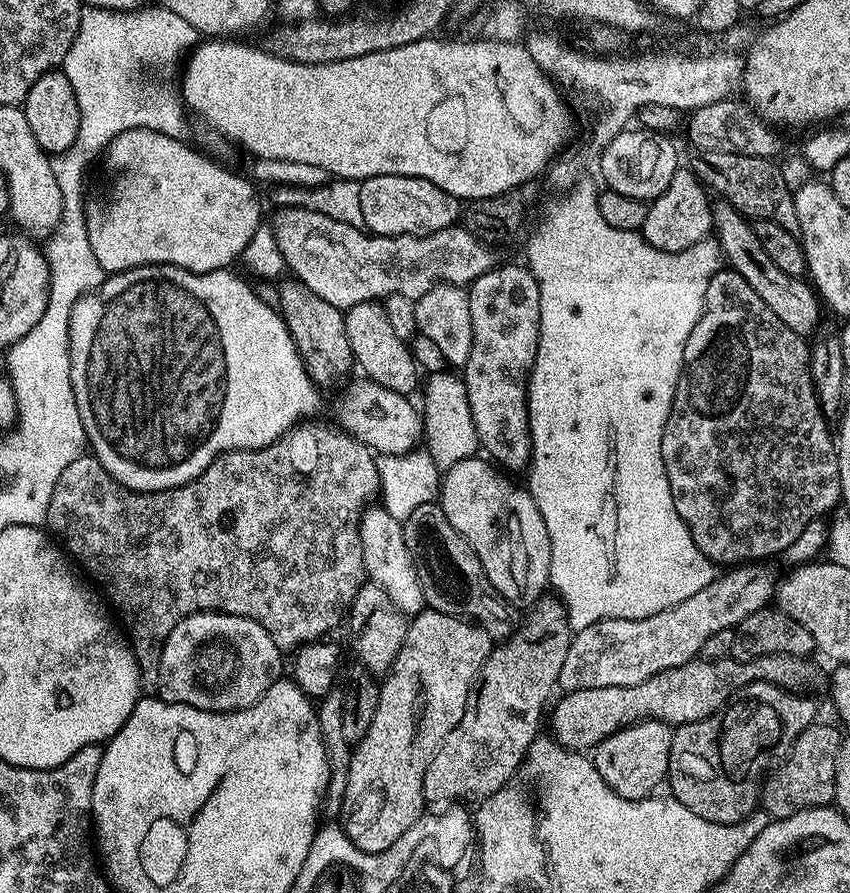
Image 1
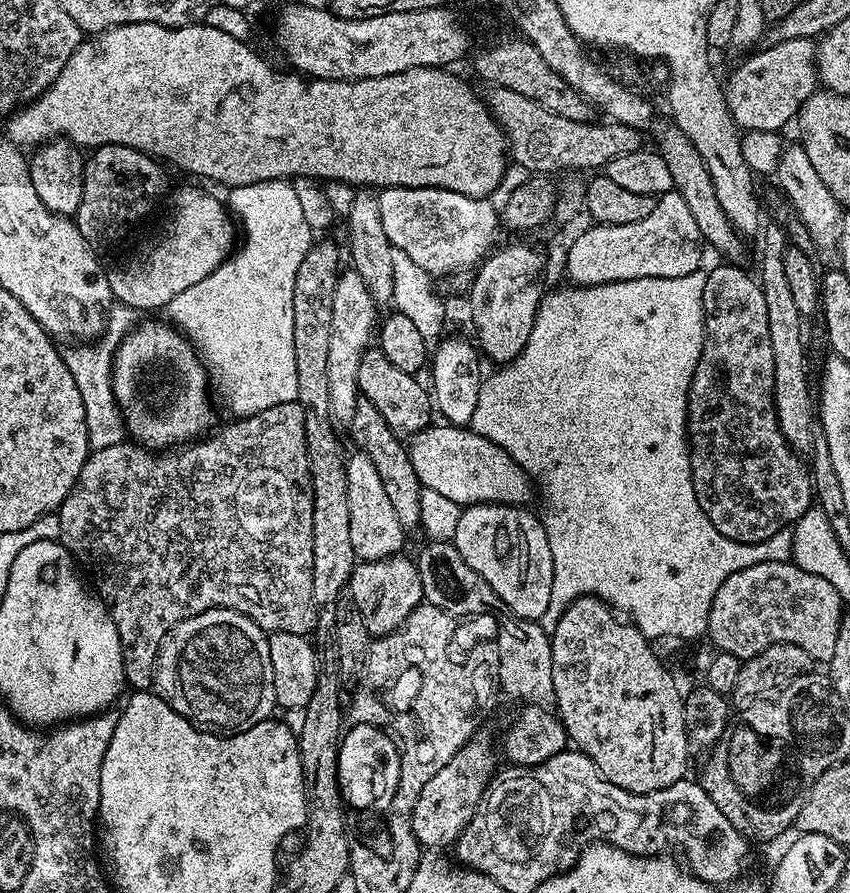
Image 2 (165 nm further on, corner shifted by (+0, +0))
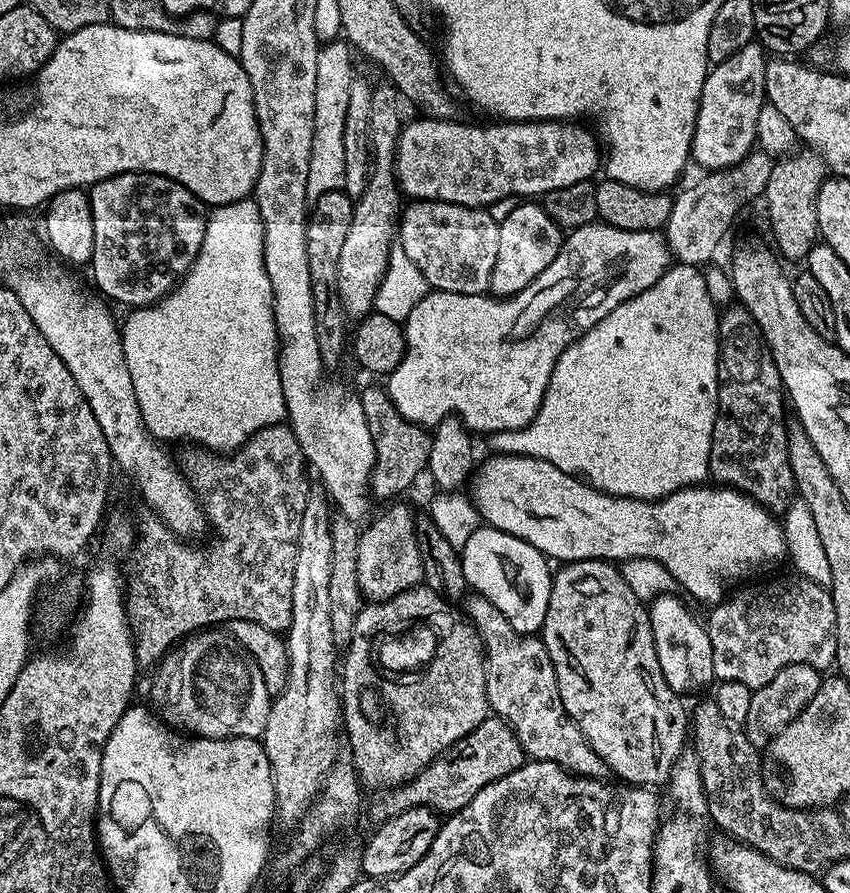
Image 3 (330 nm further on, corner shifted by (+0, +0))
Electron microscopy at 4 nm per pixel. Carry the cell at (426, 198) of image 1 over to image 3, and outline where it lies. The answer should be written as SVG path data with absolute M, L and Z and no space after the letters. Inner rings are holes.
M413 200L398 220L398 246L425 276L429 289L482 296L488 292L500 225L491 211L437 200Z

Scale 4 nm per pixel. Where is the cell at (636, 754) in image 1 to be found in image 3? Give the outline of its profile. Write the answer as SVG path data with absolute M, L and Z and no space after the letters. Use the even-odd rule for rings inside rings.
M574 560L555 569L542 639L554 662L560 701L602 758L609 773L628 786L667 785L674 762L686 748L686 708L663 680L645 601L630 590L621 569L606 560Z

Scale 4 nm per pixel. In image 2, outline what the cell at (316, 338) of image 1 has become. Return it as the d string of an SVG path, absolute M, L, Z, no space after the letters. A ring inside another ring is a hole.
M360 398L356 401L356 409L348 419L346 431L352 435L355 447L365 452L374 462L374 470L378 470L378 478L382 478L382 486L390 497L390 506L394 506L394 514L398 514L398 522L402 522L405 530L420 528L420 489L422 487L418 474L414 474L414 466L408 457L407 447L401 437L386 426L386 420L369 400Z

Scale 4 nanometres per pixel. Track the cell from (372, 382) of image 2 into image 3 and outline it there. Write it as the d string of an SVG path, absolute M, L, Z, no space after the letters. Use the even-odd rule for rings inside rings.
M383 387L368 388L359 393L362 414L366 414L366 426L370 426L370 438L374 438L374 466L370 492L377 501L391 501L399 492L404 492L428 467L430 458L431 435L421 425L404 420L402 414L390 402Z

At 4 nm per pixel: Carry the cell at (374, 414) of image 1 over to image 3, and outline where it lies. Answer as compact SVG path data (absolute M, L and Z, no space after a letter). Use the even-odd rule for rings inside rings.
M492 454L492 457L484 465L475 469L470 480L470 499L479 514L481 521L487 527L497 528L506 534L514 534L514 538L522 538L534 550L538 550L542 555L548 557L552 562L571 562L574 560L606 560L609 562L627 562L630 560L657 560L664 569L672 576L677 585L680 584L696 600L701 600L707 606L715 606L729 595L730 590L735 589L755 568L760 568L763 564L768 564L771 560L776 560L779 556L785 555L784 550L784 529L778 523L777 517L768 509L762 507L757 500L751 500L745 492L737 492L735 488L723 486L693 486L690 488L679 488L676 492L664 496L661 500L631 500L629 496L612 496L609 492L601 492L598 488L593 488L591 484L585 482L579 476L573 476L570 472L558 470L550 462L542 458L533 456L518 456L515 454Z

